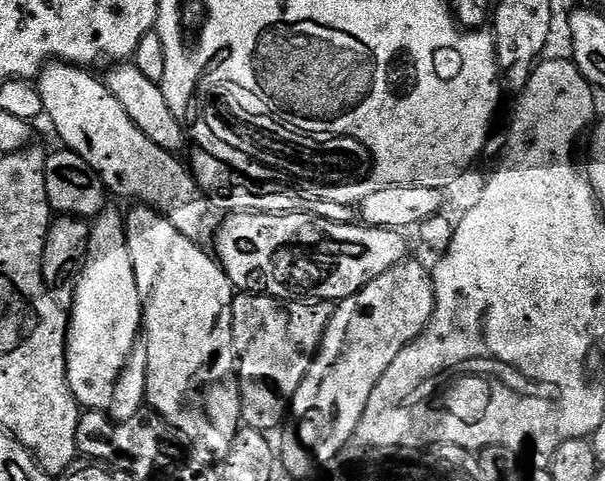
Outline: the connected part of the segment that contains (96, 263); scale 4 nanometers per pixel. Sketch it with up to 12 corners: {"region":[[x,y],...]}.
{"region":[[125,214],[92,219],[72,290],[73,399],[114,422],[146,405]]}

